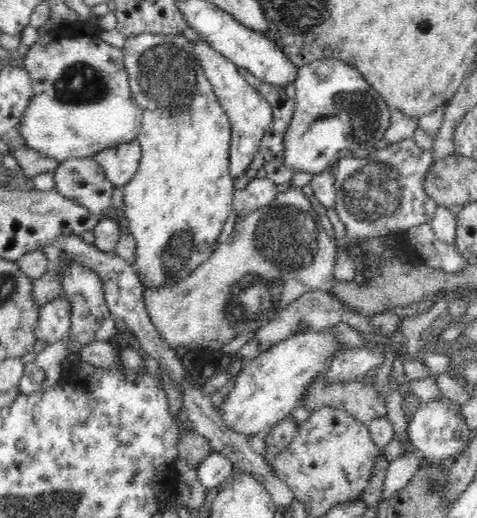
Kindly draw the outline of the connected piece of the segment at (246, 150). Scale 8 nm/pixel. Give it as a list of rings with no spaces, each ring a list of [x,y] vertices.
[[[203,40],[192,42],[194,54],[197,56],[201,67],[203,67],[207,79],[213,85],[213,90],[227,113],[231,123],[231,146],[230,146],[230,175],[232,178],[243,176],[253,156],[257,154],[261,146],[261,138],[265,136],[271,120],[273,120],[273,109],[267,99],[245,78],[243,71],[229,59],[223,57]]]

